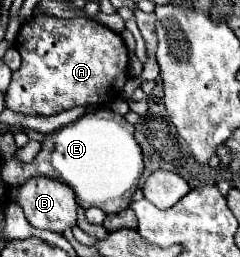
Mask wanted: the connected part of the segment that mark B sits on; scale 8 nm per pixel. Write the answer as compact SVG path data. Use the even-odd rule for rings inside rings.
M28 179L18 189L16 201L24 209L24 215L32 227L54 233L66 233L68 229L76 227L78 207L74 201L74 191L56 179Z

